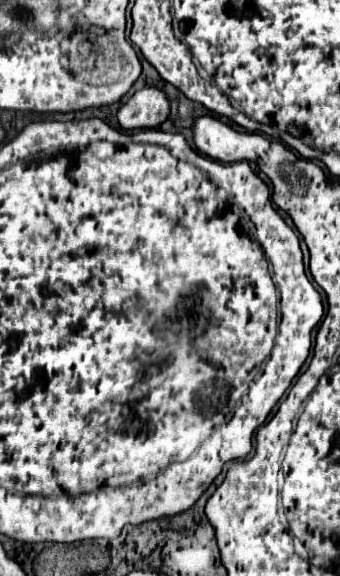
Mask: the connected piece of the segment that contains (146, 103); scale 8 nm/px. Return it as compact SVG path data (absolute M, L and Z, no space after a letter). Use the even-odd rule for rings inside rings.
M144 87L136 91L118 111L118 123L126 131L154 129L166 121L170 103L166 95L156 87Z

